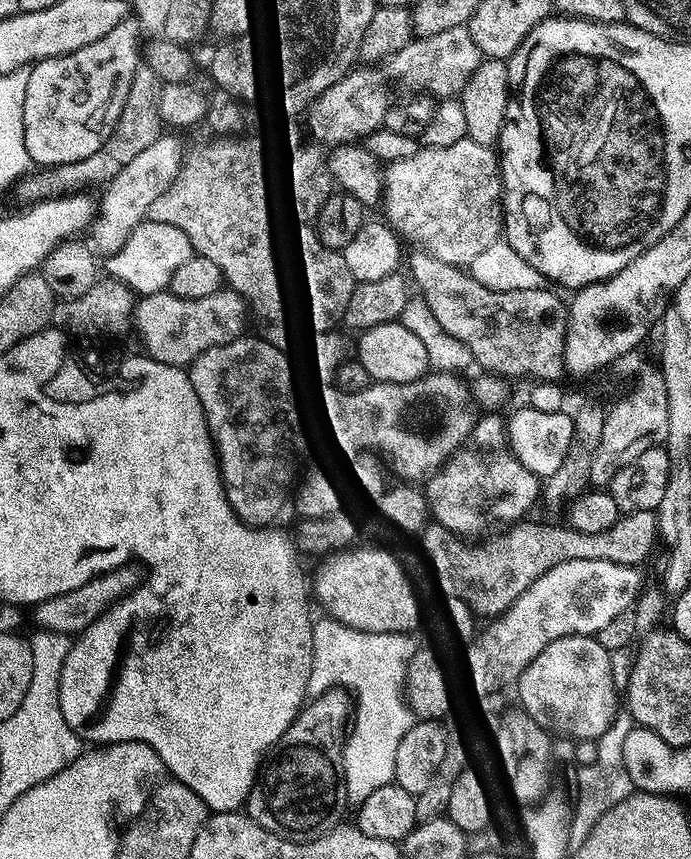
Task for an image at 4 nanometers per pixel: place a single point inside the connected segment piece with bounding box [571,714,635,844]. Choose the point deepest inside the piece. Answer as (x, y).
(602, 785)

